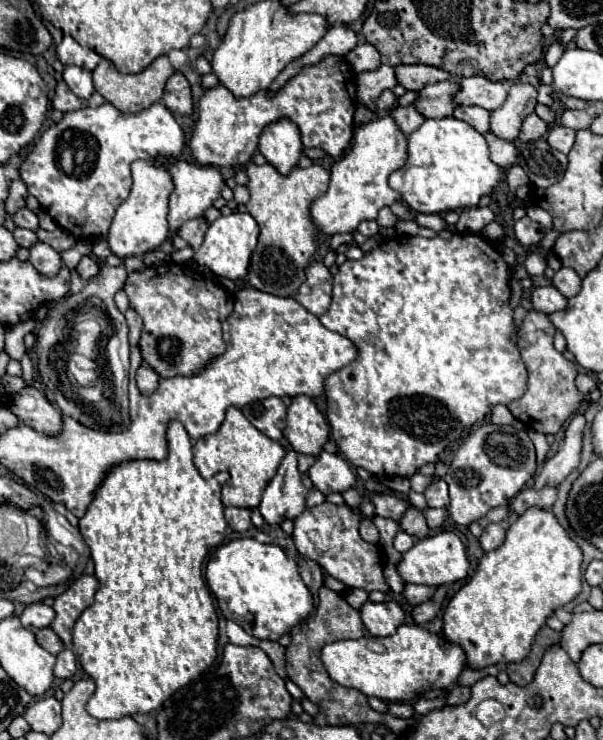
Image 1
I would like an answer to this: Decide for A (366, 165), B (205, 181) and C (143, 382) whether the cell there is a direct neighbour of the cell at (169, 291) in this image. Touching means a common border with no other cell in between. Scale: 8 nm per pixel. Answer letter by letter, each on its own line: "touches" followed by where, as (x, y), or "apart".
A: apart
B: apart
C: touches (153, 370)

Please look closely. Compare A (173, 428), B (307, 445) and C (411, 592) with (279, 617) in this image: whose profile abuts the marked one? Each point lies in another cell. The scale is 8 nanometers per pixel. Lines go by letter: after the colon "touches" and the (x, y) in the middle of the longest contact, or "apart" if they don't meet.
A: touches (204, 570)
B: apart
C: apart

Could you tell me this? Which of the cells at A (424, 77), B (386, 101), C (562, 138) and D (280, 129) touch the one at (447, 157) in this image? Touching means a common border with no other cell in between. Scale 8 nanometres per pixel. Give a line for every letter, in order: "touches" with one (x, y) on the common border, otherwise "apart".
A: apart
B: apart
C: apart
D: apart

